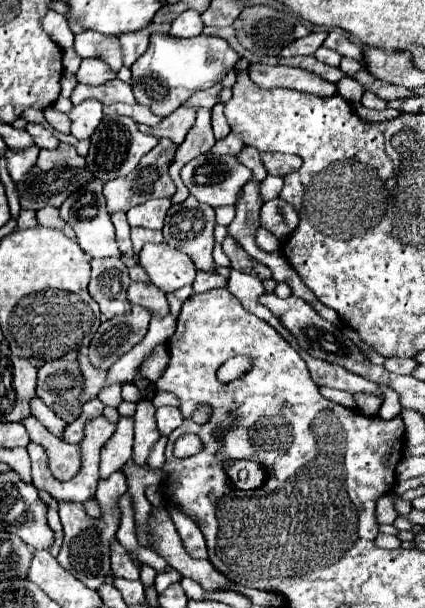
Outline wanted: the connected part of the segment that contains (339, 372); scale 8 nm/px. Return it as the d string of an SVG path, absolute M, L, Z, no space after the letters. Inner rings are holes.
M295 342L295 350L301 354L301 358L305 360L309 372L311 372L311 378L315 380L317 386L329 386L329 388L337 388L337 390L347 390L347 392L365 392L365 394L375 394L375 396L381 396L385 398L383 390L375 384L375 382L369 382L357 374L349 374L349 370L343 370L341 366L335 366L335 364L329 364L329 362L323 362L323 360L317 360L317 358L311 358L301 346L299 342Z

